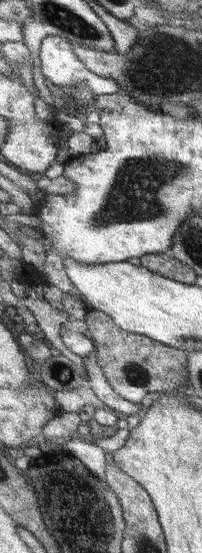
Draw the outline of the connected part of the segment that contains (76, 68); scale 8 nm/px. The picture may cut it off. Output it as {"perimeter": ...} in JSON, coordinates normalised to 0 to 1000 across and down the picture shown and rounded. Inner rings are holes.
{"perimeter":[[[238,65],[203,87],[203,128],[287,161],[436,154],[480,172],[594,166],[569,145],[495,139],[426,123],[366,94],[356,78],[302,65]]]}

